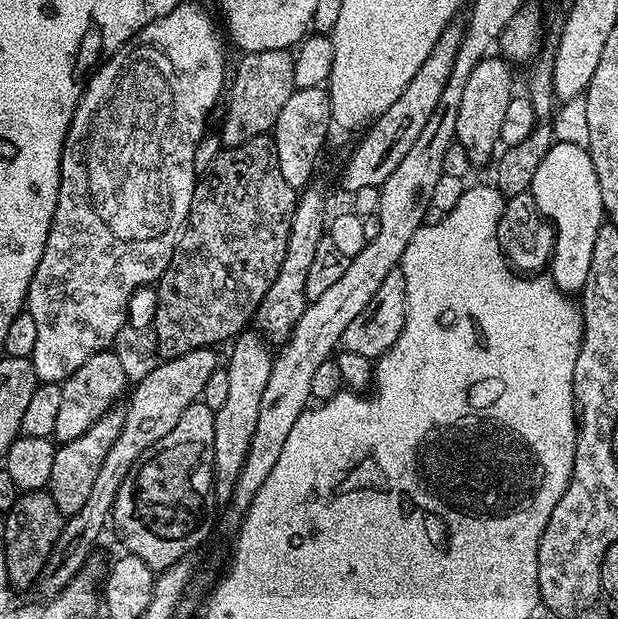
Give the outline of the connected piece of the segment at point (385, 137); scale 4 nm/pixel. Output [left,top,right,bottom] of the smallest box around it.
[340,22,464,194]

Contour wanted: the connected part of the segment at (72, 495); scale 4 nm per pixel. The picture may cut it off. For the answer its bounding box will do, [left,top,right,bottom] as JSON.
[48,406,124,518]

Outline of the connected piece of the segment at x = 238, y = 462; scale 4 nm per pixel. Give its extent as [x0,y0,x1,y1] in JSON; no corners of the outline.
[212,330,274,498]

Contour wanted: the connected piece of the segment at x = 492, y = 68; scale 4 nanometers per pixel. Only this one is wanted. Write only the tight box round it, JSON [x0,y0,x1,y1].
[455,58,514,166]

